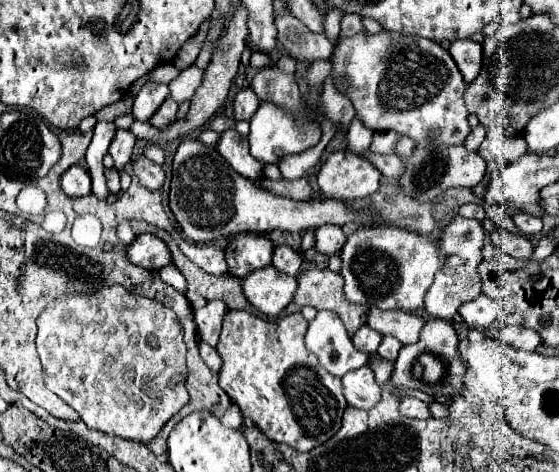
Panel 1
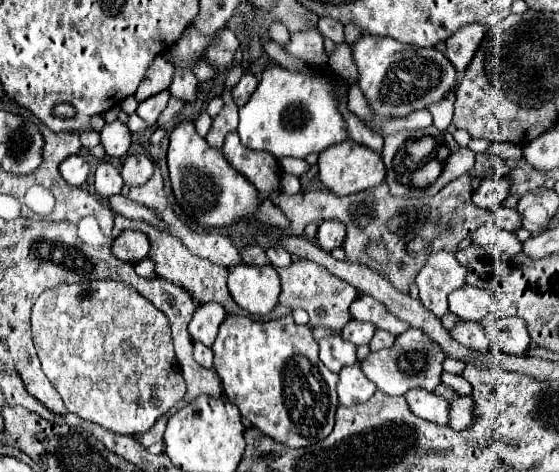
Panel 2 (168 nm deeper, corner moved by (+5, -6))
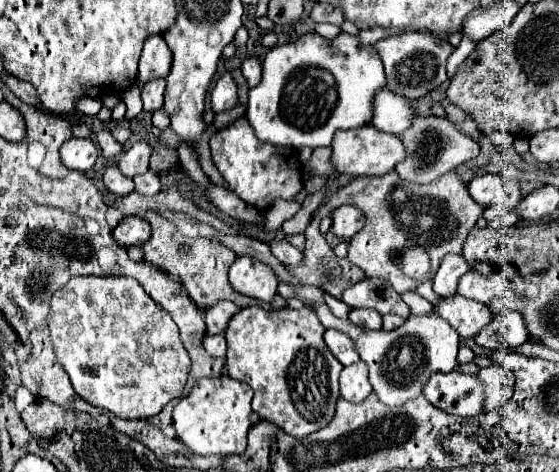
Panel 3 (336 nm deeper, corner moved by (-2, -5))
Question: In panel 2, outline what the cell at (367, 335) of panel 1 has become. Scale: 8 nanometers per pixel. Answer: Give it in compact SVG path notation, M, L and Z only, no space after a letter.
M352 318L352 320L342 328L340 336L342 336L344 340L360 346L360 344L368 344L368 342L372 340L374 330L376 330L376 328L374 328L372 324L368 324L368 322L358 322L358 320Z

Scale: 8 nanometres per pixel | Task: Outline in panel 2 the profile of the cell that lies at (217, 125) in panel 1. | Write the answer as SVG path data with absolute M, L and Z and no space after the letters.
M203 112L196 120L195 120L195 128L198 134L202 137L206 137L210 127L212 125L212 118L207 114L207 112Z

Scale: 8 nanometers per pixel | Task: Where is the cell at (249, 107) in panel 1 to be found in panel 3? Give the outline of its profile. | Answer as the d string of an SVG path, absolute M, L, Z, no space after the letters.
M245 59L241 71L243 71L243 77L245 77L249 89L253 89L255 85L261 83L261 63L259 63L259 59Z

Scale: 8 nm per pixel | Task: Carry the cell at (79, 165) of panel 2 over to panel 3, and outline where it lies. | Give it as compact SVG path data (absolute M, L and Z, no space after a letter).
M69 139L65 145L61 145L61 161L67 169L73 171L89 171L95 165L99 151L93 145L91 139Z

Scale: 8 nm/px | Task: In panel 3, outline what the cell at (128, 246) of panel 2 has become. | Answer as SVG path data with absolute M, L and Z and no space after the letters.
M129 215L115 227L113 237L121 247L133 247L133 245L141 247L145 241L149 241L151 227L145 219Z

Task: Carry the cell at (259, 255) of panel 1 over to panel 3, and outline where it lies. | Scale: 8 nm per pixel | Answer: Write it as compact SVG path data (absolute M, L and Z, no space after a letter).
M273 241L269 243L271 247L271 253L283 263L283 265L299 265L301 263L301 251L295 249L291 243L287 241Z

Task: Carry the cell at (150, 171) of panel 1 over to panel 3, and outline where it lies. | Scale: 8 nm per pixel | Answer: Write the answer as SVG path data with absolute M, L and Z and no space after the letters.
M137 141L129 151L125 151L125 155L117 163L117 167L127 177L143 175L143 173L149 171L151 155L153 155L153 147L147 141Z

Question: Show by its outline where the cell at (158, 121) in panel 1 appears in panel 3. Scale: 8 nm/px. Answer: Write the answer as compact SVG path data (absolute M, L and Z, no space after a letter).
M157 79L157 81L149 81L149 85L145 85L141 89L141 99L145 105L147 113L155 113L163 107L163 95L165 95L165 79Z

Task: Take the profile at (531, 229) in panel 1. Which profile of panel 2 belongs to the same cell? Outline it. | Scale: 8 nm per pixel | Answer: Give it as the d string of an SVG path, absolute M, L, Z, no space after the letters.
M498 204L498 206L492 210L492 214L494 214L496 224L502 226L504 230L514 232L514 230L520 228L520 214L518 214L516 208L506 208L504 204Z

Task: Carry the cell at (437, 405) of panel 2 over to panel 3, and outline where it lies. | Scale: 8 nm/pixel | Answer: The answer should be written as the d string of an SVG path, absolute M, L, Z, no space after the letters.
M457 371L433 373L423 385L423 395L433 407L459 417L473 417L483 411L483 391L485 387L477 377Z

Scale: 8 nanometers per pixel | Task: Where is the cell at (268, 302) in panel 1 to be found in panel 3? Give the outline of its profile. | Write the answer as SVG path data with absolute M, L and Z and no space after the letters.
M237 257L229 269L229 281L235 291L271 303L277 293L277 275L273 269L253 257Z

